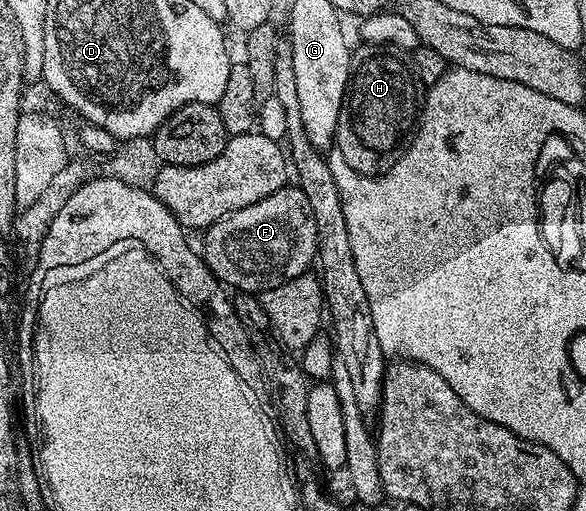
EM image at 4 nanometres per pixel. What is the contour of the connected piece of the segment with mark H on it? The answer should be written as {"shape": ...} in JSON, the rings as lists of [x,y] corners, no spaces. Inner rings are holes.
{"shape":[[[362,43],[350,54],[350,82],[340,107],[334,145],[348,167],[365,177],[387,173],[403,157],[416,133],[424,109],[424,86],[415,66],[401,52],[384,45]]]}

